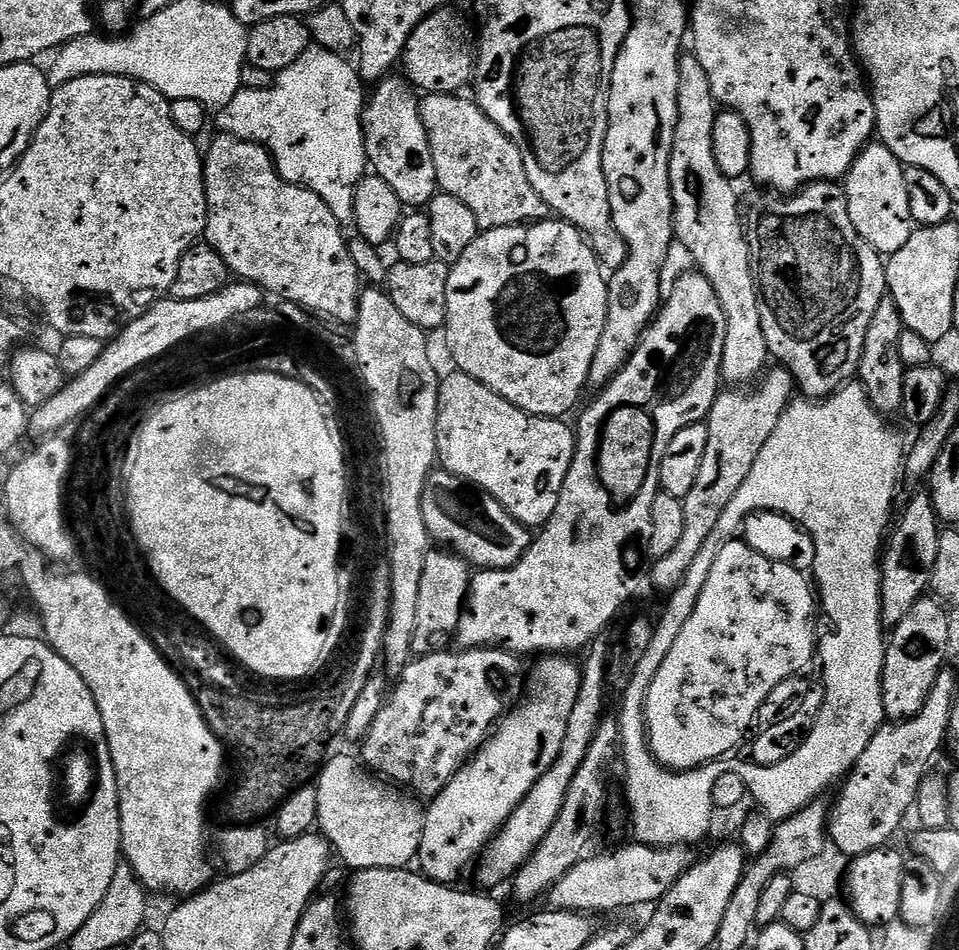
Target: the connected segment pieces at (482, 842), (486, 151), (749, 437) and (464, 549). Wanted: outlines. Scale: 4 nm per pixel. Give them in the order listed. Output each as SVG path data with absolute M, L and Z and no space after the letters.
M544 654L537 660L540 661L532 668L532 692L534 694L532 700L526 701L521 708L516 708L513 712L511 709L511 711L497 723L494 731L489 735L488 739L484 741L484 745L470 757L468 763L465 764L463 768L458 770L458 774L454 776L449 784L447 784L437 796L431 797L429 804L432 805L427 805L424 813L424 829L422 830L422 840L418 855L418 868L423 875L427 876L429 880L436 881L437 884L451 885L453 882L456 882L456 879L463 874L464 867L466 867L468 863L469 867L469 865L479 857L480 853L484 851L484 847L492 841L492 837L495 836L502 825L508 821L510 814L518 806L518 802L522 802L522 798L526 798L526 794L534 786L534 782L538 782L538 778L542 778L542 774L546 774L546 770L550 770L550 766L558 758L558 754L562 750L562 738L566 738L566 722L570 722L570 710L574 710L574 702L578 702L582 668L579 663L575 664L575 662L572 661L575 659L569 658L564 654Z
M428 94L420 101L422 126L426 126L430 154L434 154L437 189L468 206L476 219L477 229L486 232L549 219L550 210L546 202L537 194L534 186L530 186L530 178L526 178L526 166L522 162L518 146L510 137L502 134L498 126L494 126L492 119L481 110L479 104L471 99L463 100L464 98L460 94Z
M779 366L773 369L773 372L765 371L755 383L743 390L721 391L708 412L706 454L702 458L702 466L698 469L698 478L683 501L682 538L666 558L655 561L650 568L651 587L653 584L658 591L664 592L663 594L671 594L686 578L686 570L694 566L694 558L698 558L702 546L706 546L706 538L714 534L714 526L718 526L722 510L726 510L730 498L738 494L738 486L746 482L762 446L766 446L770 434L774 434L778 418L782 418L782 414L794 399L794 385L790 373Z
M443 470L433 471L424 485L422 518L426 518L429 537L440 543L437 545L451 550L480 570L514 566L534 539L533 533L519 524L494 497Z

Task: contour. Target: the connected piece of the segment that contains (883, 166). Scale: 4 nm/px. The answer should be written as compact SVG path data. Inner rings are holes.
M872 142L857 156L842 184L854 230L858 230L862 239L881 254L902 250L902 246L910 242L910 234L914 231L910 198L906 198L904 170L905 165L885 144Z

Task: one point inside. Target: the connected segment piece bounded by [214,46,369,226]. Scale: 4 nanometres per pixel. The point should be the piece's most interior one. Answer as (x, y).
(311, 120)

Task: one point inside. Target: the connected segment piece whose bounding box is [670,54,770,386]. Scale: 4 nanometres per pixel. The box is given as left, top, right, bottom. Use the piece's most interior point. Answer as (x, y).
(707, 221)

